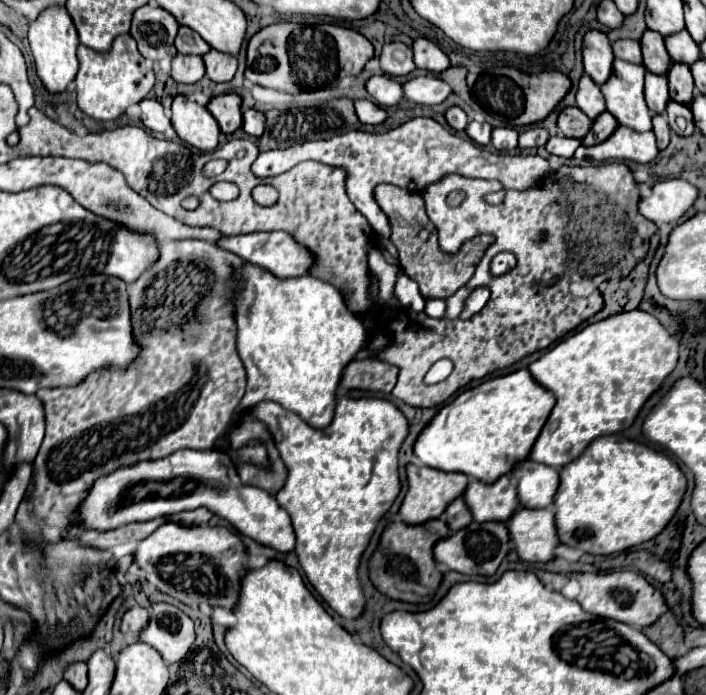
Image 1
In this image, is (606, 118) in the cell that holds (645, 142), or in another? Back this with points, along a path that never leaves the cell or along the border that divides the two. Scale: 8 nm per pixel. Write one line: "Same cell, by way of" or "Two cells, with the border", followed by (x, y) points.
Two cells, with the border (582, 144), (586, 145), (587, 147), (598, 145), (599, 143), (606, 141), (615, 132), (615, 129), (617, 129), (618, 126)

